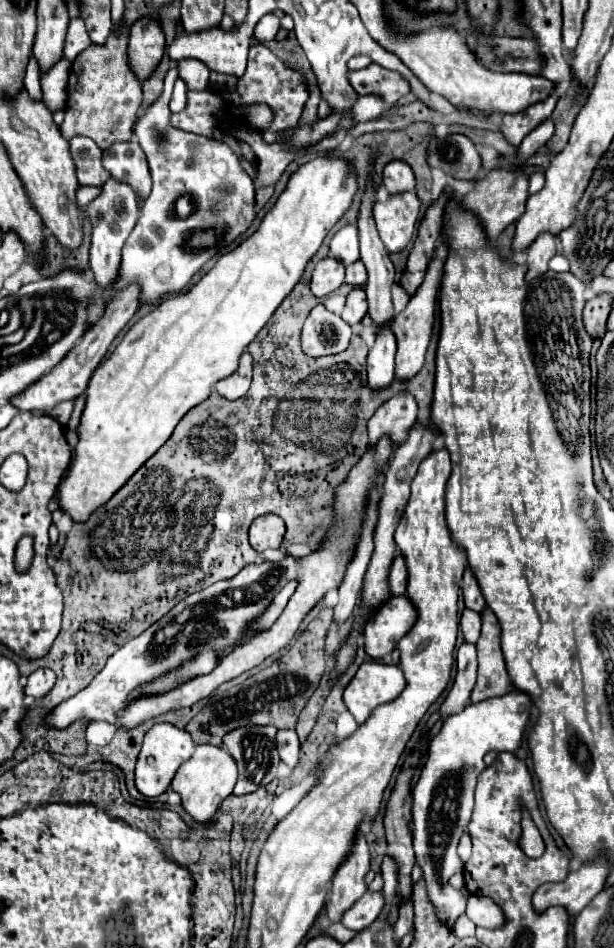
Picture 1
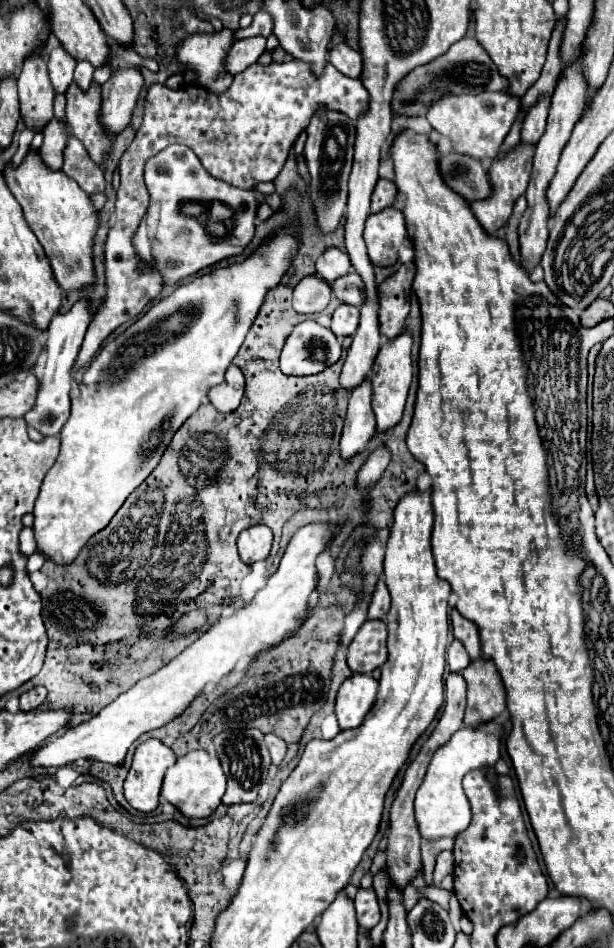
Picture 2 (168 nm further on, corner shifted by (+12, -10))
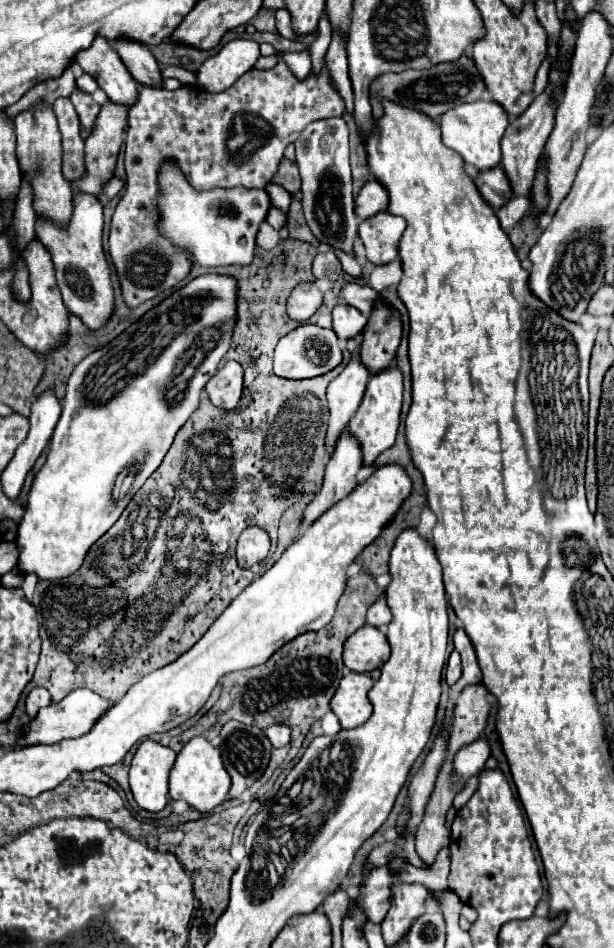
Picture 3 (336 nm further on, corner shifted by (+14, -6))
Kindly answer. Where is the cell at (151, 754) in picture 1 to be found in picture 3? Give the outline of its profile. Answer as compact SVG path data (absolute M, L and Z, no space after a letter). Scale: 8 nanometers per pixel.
M144 740L130 766L130 790L140 808L148 812L160 812L170 802L168 776L176 762L176 752Z

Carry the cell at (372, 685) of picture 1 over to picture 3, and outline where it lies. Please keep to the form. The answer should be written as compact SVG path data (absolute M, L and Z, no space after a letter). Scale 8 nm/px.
M350 672L342 678L330 700L330 708L338 716L342 728L356 728L372 716L372 704L368 700L368 690L372 684L374 682L368 674Z

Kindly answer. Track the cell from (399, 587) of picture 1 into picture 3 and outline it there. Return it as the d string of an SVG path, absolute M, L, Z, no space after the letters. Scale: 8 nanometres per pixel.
M384 598L376 600L376 604L372 604L372 608L368 610L368 616L366 616L366 624L374 626L374 628L386 628L392 620L392 614L390 614L390 608L386 604Z

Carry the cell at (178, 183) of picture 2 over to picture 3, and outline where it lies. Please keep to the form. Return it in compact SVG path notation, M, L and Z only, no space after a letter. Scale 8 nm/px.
M168 162L160 170L160 230L178 248L186 248L194 264L200 266L248 266L254 258L254 238L260 224L266 220L272 206L266 188L246 190L244 187L230 190L198 192L188 182L176 164Z

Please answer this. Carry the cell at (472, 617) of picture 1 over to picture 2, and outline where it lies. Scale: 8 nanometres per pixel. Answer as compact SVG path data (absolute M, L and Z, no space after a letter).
M452 640L452 644L448 646L448 666L452 672L460 672L462 668L466 668L466 664L470 662L470 656L464 648L464 644L460 644L460 640Z

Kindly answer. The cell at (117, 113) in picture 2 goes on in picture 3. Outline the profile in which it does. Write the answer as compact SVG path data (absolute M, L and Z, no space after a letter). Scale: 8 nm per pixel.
M110 100L102 106L100 116L96 120L96 132L92 132L92 136L86 140L86 158L84 158L84 168L86 174L80 180L72 182L72 190L74 192L86 192L92 196L102 196L102 188L104 184L114 176L116 170L116 160L118 160L118 152L122 146L122 134L124 134L124 126L126 126L126 116L128 110L120 104L112 104Z

